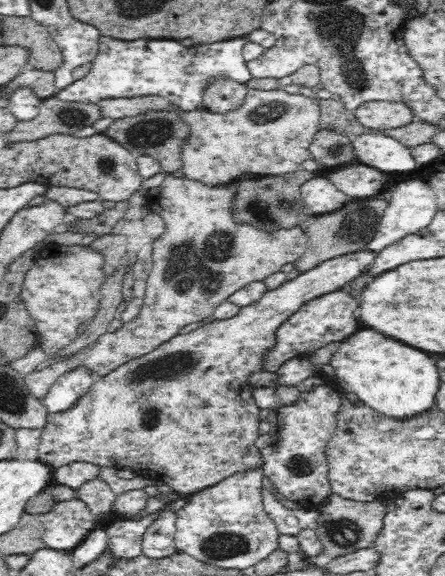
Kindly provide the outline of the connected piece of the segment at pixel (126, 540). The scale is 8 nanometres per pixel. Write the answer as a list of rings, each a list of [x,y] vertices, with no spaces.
[[[160,509],[141,519],[115,518],[110,526],[105,528],[108,535],[108,546],[110,552],[117,556],[117,560],[132,560],[142,555],[141,544],[146,530],[161,516]]]

